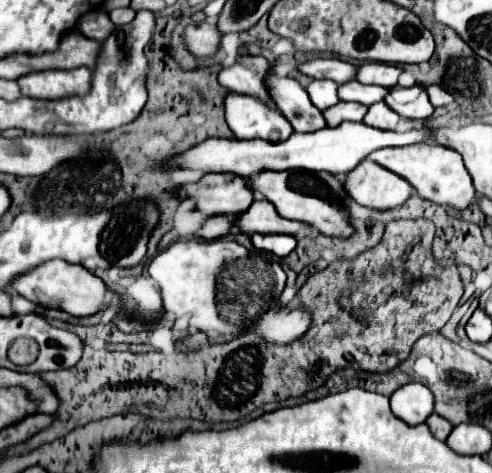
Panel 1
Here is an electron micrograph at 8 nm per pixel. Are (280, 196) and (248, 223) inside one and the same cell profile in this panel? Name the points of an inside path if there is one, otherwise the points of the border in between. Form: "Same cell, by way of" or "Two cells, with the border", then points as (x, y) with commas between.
Two cells, with the border (256, 197), (265, 198), (265, 200), (273, 203), (276, 211), (282, 217), (304, 222), (312, 230)

